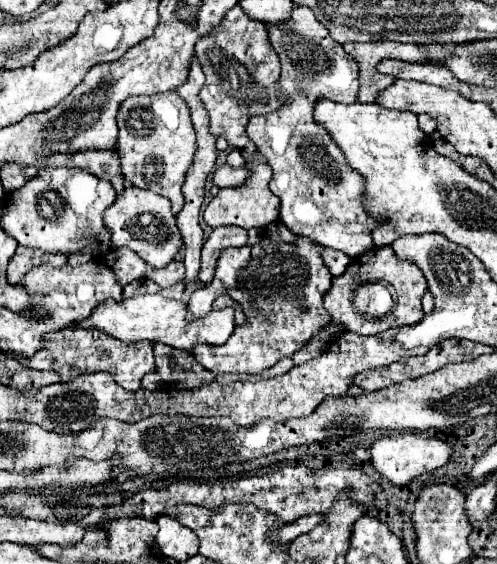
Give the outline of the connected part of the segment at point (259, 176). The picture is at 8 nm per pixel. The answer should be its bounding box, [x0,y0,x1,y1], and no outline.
[204,162,280,228]

